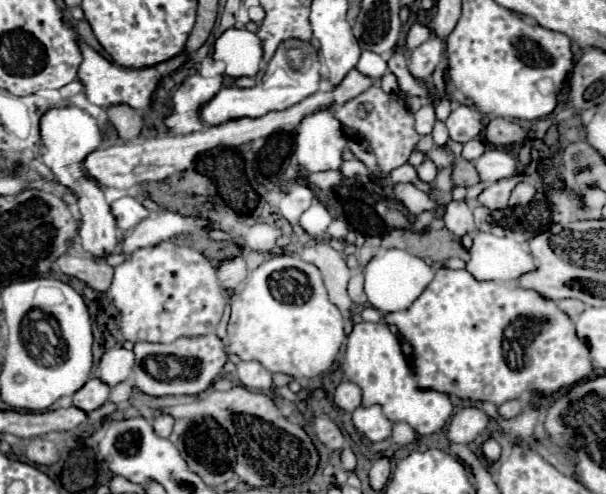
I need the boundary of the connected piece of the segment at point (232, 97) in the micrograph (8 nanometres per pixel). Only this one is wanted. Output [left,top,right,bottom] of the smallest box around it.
[202,40,322,126]

